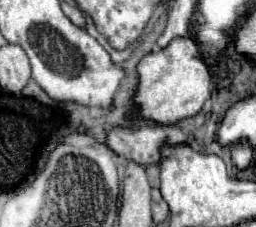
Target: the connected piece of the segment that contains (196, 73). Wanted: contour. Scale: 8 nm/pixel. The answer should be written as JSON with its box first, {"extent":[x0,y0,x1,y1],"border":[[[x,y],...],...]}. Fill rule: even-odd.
{"extent":[134,37,232,125],"border":[[[176,37],[158,53],[142,57],[142,61],[138,63],[138,73],[140,85],[134,101],[140,109],[140,115],[162,125],[174,125],[180,119],[198,115],[204,103],[212,97],[212,89],[228,91],[232,87],[230,77],[212,73],[212,69],[202,59],[198,43],[192,37]]]}

